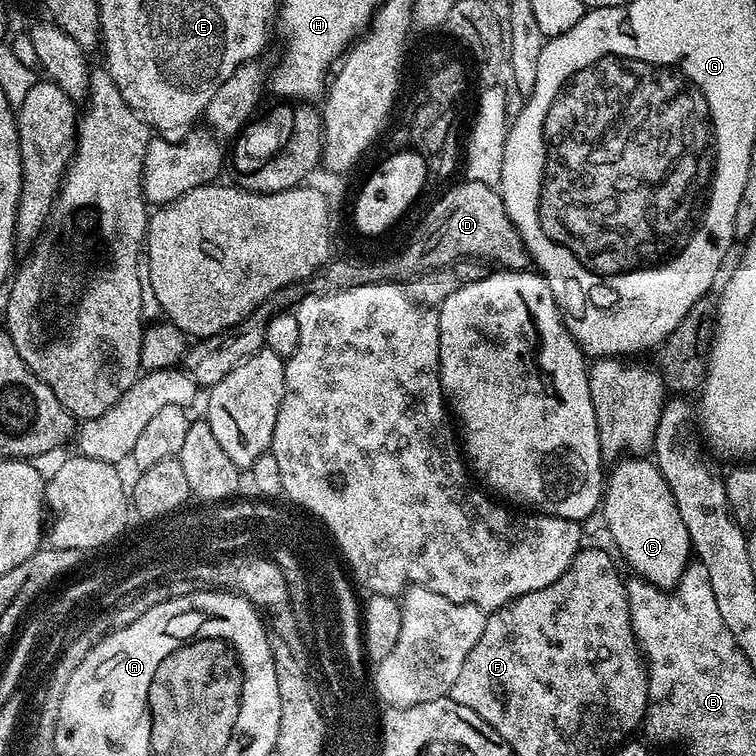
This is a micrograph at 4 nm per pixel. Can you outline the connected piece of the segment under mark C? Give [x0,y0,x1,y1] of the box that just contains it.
[602,455,693,590]

